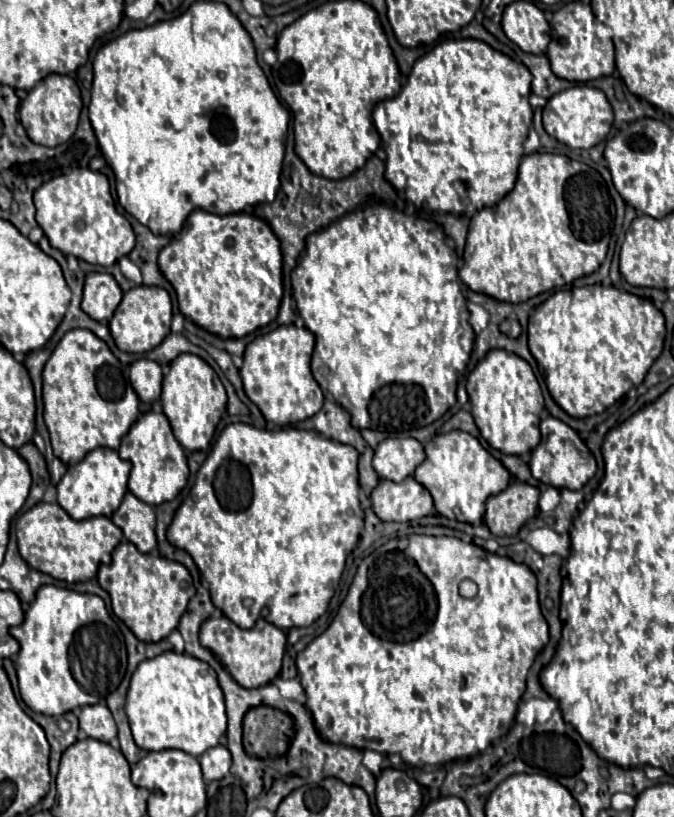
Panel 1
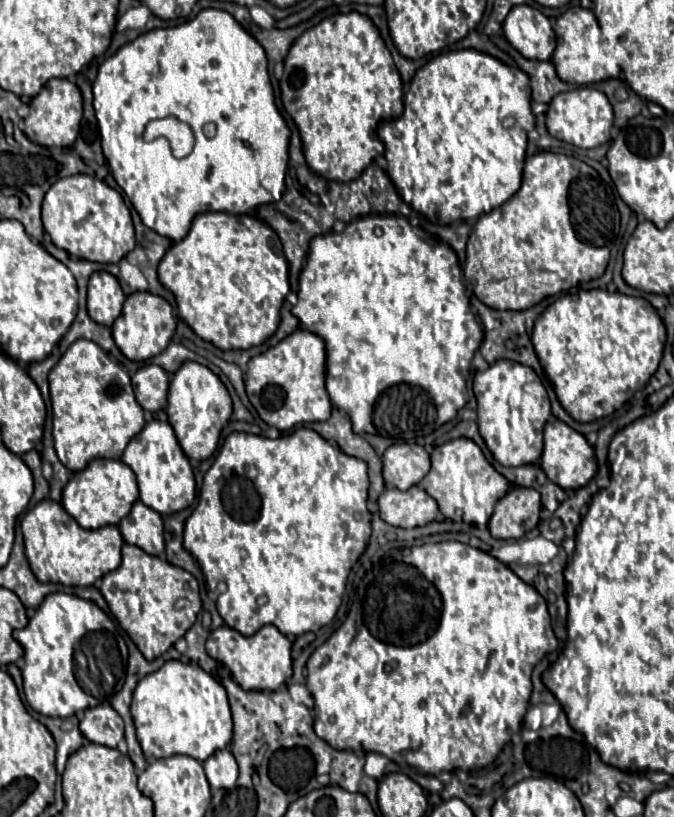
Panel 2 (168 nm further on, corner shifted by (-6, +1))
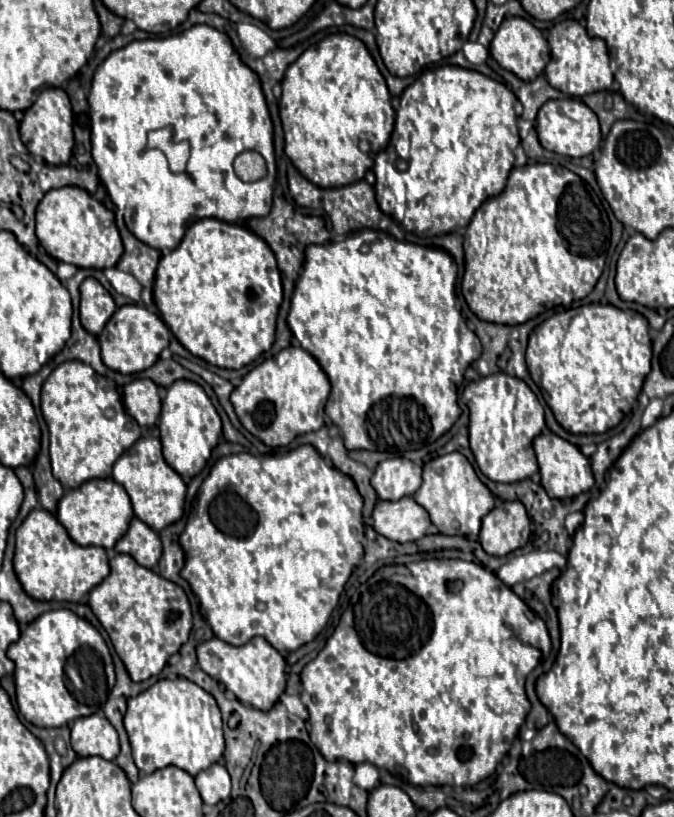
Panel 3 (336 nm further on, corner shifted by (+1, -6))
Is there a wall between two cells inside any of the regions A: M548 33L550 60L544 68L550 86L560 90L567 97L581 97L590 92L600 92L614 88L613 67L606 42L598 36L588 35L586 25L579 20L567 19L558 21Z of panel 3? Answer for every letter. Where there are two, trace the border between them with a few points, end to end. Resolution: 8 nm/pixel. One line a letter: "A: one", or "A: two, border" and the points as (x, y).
A: one

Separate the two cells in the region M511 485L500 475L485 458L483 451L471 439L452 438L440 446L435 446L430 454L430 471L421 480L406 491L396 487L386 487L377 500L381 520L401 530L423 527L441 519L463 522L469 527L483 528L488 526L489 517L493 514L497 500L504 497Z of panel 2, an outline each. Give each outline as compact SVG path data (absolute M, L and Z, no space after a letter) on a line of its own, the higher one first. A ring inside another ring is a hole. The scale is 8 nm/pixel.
M452 438L440 446L435 446L430 454L430 471L419 483L429 496L437 501L441 517L463 522L469 527L488 526L497 500L504 497L511 485L485 458L483 451L471 439Z
M417 485L406 491L386 487L377 504L381 520L401 531L403 527L413 532L416 527L441 519L437 501Z

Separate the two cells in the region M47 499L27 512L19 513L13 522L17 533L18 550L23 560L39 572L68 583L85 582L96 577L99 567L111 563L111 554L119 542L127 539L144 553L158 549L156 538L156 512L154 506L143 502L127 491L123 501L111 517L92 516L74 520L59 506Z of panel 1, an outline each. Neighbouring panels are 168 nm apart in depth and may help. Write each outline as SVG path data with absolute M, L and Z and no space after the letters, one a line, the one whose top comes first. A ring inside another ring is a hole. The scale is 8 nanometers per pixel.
M127 491L110 520L120 528L120 531L123 531L124 539L134 544L141 552L157 551L158 540L155 533L156 512L154 506L150 506L147 502L134 496L131 491Z
M47 499L37 503L27 512L19 513L13 522L17 533L18 550L23 560L39 572L68 583L85 582L96 577L99 567L111 563L111 554L124 539L123 531L112 523L110 517L92 516L74 520L59 506Z

